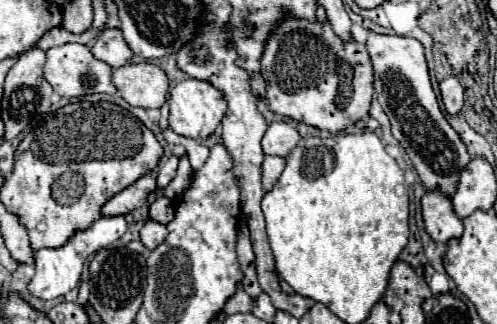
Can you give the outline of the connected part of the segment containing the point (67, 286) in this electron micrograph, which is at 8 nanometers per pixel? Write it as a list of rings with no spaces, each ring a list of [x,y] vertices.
[[[111,216],[111,218],[99,218],[95,220],[89,228],[85,230],[77,230],[67,244],[59,246],[59,248],[41,248],[35,252],[35,276],[29,282],[29,290],[43,300],[53,300],[59,296],[65,296],[67,292],[71,292],[73,288],[79,286],[81,280],[81,270],[83,270],[83,262],[97,250],[109,246],[111,242],[119,240],[127,230],[127,220],[123,216]]]

